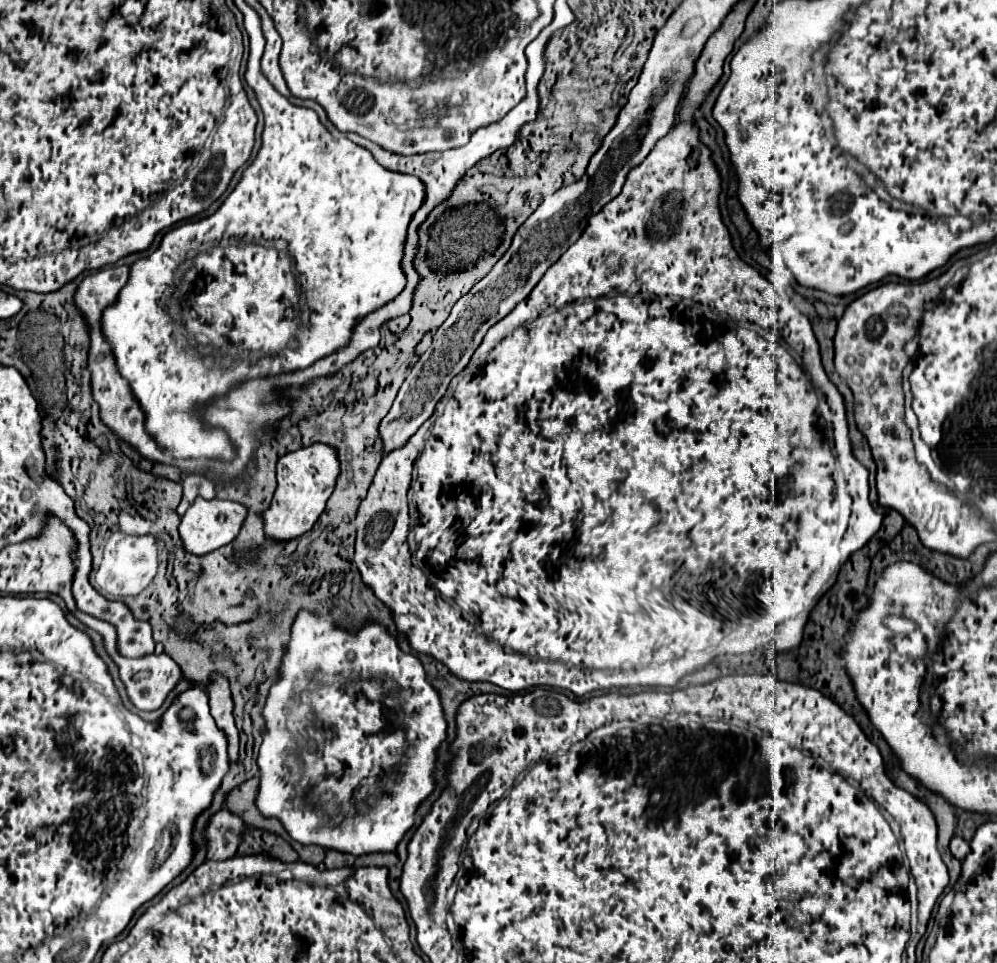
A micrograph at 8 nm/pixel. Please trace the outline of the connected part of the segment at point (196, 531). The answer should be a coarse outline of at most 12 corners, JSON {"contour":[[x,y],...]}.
{"contour":[[197,497],[179,525],[185,551],[207,553],[239,535],[241,503]]}

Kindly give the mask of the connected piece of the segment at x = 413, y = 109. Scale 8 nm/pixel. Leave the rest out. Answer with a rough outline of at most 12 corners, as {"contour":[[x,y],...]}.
{"contour":[[279,31],[295,97],[401,155],[465,145],[525,97],[525,47],[497,35],[449,75],[365,79]]}

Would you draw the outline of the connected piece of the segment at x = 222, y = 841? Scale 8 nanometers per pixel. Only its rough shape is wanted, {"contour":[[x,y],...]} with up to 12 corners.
{"contour":[[227,809],[211,815],[207,859],[231,859],[245,823]]}

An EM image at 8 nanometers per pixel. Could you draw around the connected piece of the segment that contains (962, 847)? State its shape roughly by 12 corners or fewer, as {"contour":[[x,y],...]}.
{"contour":[[955,835],[951,839],[951,853],[963,861],[969,853],[969,843]]}

